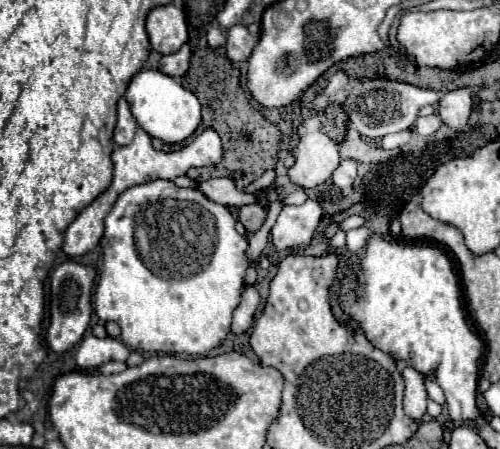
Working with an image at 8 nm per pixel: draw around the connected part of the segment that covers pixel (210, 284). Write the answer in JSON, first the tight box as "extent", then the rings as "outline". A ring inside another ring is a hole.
{"extent":[96,180,250,356],"outline":[[[154,180],[154,182],[146,182],[140,186],[132,186],[126,192],[122,192],[116,200],[116,204],[112,206],[112,210],[108,212],[106,220],[104,220],[104,236],[102,236],[102,256],[104,256],[104,268],[100,274],[100,280],[96,284],[96,314],[100,320],[114,320],[120,324],[122,334],[120,340],[132,348],[132,350],[142,350],[142,352],[164,352],[164,354],[188,354],[188,356],[200,356],[216,346],[220,346],[226,338],[226,334],[230,332],[230,320],[232,320],[232,312],[238,306],[240,300],[240,292],[244,286],[244,274],[246,268],[250,266],[248,258],[246,258],[246,248],[248,248],[248,240],[244,236],[240,236],[236,232],[236,220],[234,216],[228,212],[226,206],[220,206],[212,200],[208,200],[200,190],[186,190],[186,188],[178,188],[174,182],[170,180]],[[126,208],[136,208],[134,214],[126,214]]]}

